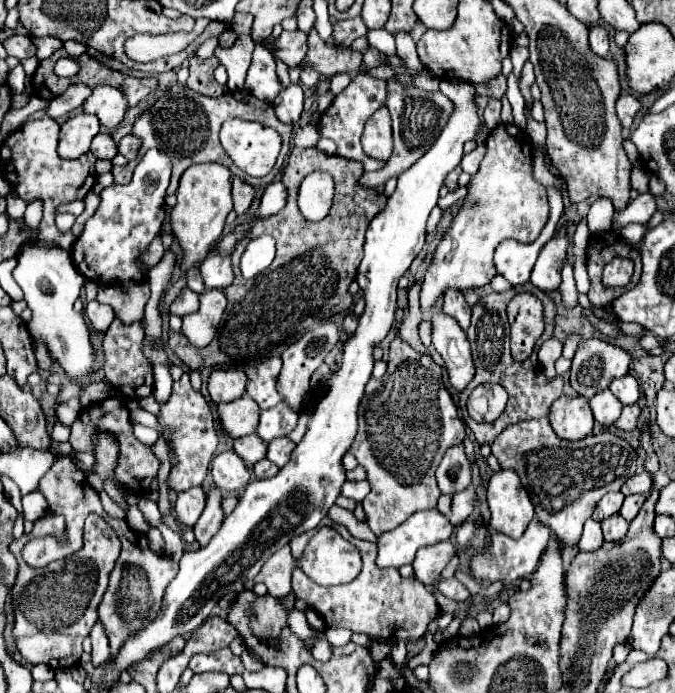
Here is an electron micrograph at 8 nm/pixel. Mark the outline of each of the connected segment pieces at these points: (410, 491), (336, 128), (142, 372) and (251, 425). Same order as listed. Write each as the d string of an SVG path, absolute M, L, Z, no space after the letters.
M399 337L391 341L385 375L381 379L375 377L369 379L357 415L359 415L359 431L353 445L349 447L349 453L355 455L359 465L367 469L367 481L371 485L371 493L363 499L363 509L371 531L377 535L401 525L415 511L433 509L437 505L441 491L435 481L435 469L443 453L451 445L457 445L465 439L465 425L459 419L457 407L443 385L441 367L431 357L421 355L413 351L409 345L401 343Z
M368 73L357 74L349 83L347 89L343 89L331 103L331 107L327 109L320 117L319 120L319 133L321 137L327 137L331 141L335 141L337 145L337 155L339 157L345 157L345 159L351 159L351 161L359 161L363 165L365 172L377 171L381 169L381 165L384 165L384 161L377 161L369 155L363 153L363 147L361 147L361 131L363 131L363 125L367 123L367 119L379 109L385 105L385 99L387 99L387 81L372 77Z
M115 319L111 323L111 327L107 329L107 333L105 333L105 339L103 339L103 351L105 351L105 367L103 367L103 371L105 371L107 381L121 395L125 395L127 399L135 399L135 401L149 397L151 395L151 385L153 385L153 381L147 381L147 375L151 371L149 361L141 353L143 337L145 337L145 331L143 331L141 321L131 323L131 325L123 325L119 319Z
M243 395L237 401L217 405L219 419L223 425L223 431L231 439L239 439L245 435L251 435L257 431L259 425L259 405L251 401L251 397Z

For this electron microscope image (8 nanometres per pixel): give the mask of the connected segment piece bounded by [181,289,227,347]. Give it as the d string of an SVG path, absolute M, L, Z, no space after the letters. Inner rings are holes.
M209 289L201 293L201 307L197 313L183 317L181 333L189 339L193 347L205 347L213 341L217 325L221 323L227 299L223 291Z

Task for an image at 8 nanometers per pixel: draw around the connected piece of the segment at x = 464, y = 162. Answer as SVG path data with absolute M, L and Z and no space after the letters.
M477 145L471 153L467 153L463 159L461 159L461 169L465 171L465 173L469 173L469 175L473 175L477 169L479 169L479 163L481 163L481 159L485 157L485 145Z

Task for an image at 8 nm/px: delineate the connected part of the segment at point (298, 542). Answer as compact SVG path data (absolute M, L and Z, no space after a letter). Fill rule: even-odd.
M307 531L307 533L303 533L303 535L299 535L299 537L293 537L291 539L291 551L293 551L293 555L295 557L299 557L301 555L301 551L305 549L305 545L307 545L307 541L311 539L311 535L313 535L313 531Z

